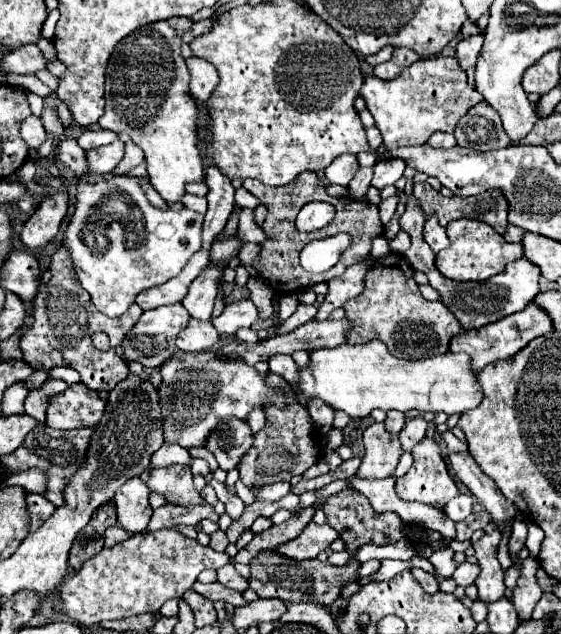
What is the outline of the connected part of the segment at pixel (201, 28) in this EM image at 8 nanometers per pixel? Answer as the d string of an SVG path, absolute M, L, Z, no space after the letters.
M203 19L193 23L193 27L183 35L183 43L191 43L195 37L199 37L201 33L209 33L209 29L213 27L213 19Z

